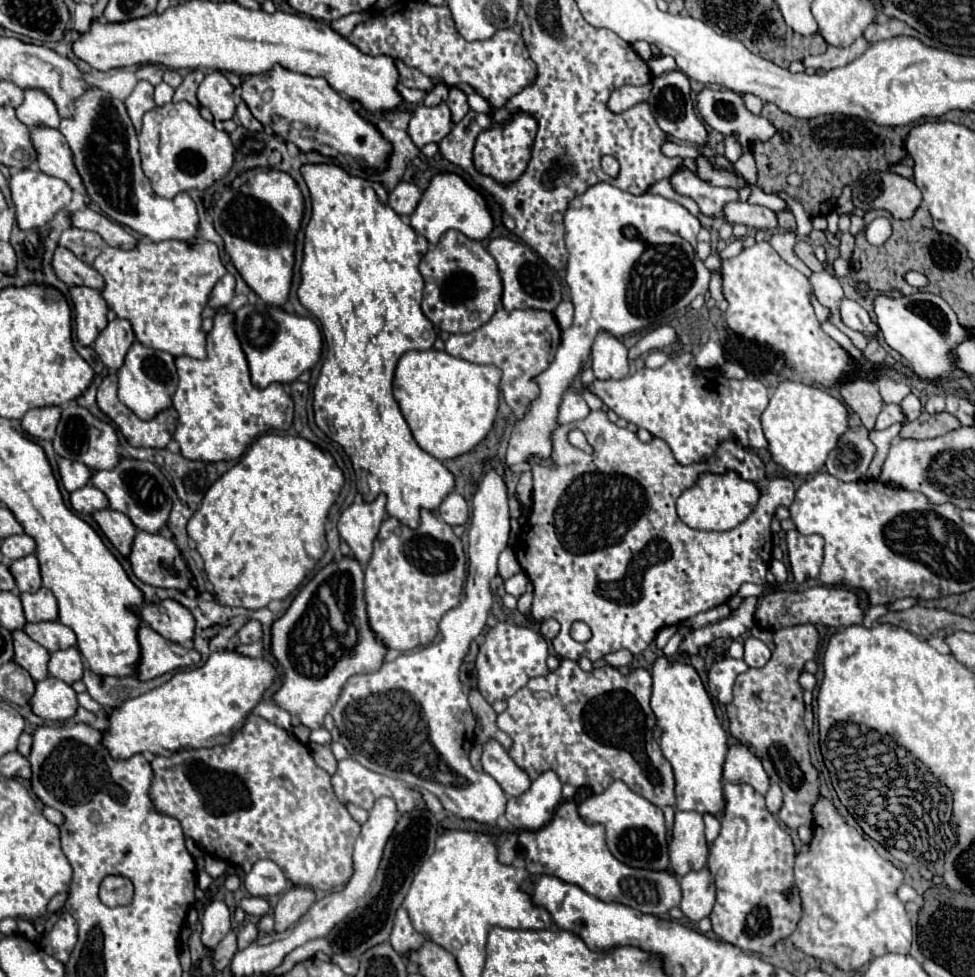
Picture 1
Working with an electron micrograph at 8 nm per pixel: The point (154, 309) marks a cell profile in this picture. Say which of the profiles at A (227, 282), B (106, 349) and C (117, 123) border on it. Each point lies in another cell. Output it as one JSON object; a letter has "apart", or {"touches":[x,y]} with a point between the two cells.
{"A":{"touches":[213,288]},"B":{"touches":[130,324]},"C":{"touches":[171,239]}}

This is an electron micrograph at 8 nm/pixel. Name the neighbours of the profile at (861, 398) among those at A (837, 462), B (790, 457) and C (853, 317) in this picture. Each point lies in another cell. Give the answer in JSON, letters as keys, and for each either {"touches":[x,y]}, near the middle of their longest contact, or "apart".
{"A":{"touches":[865,427]},"B":{"touches":[843,401]},"C":"apart"}

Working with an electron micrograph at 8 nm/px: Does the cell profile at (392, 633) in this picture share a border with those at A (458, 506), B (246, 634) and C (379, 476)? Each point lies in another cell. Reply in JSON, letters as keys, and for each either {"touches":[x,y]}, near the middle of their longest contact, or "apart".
{"A":{"touches":[443,520]},"B":"apart","C":{"touches":[419,519]}}

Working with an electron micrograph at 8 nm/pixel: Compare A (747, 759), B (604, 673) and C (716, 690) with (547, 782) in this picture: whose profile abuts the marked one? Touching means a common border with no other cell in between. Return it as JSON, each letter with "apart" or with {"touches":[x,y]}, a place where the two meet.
{"A":"apart","B":{"touches":[549,770]},"C":"apart"}

